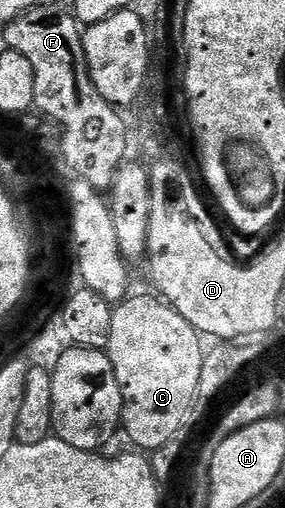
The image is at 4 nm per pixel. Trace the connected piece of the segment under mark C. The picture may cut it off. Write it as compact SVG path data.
M135 295L115 304L106 353L110 357L110 365L114 365L114 377L118 377L124 402L123 434L128 434L129 441L136 446L133 448L151 453L166 445L166 441L170 441L170 437L174 437L178 429L184 426L184 418L191 411L192 402L197 399L206 347L200 344L200 332L194 330L190 321L186 321L186 317L179 315L163 298Z

